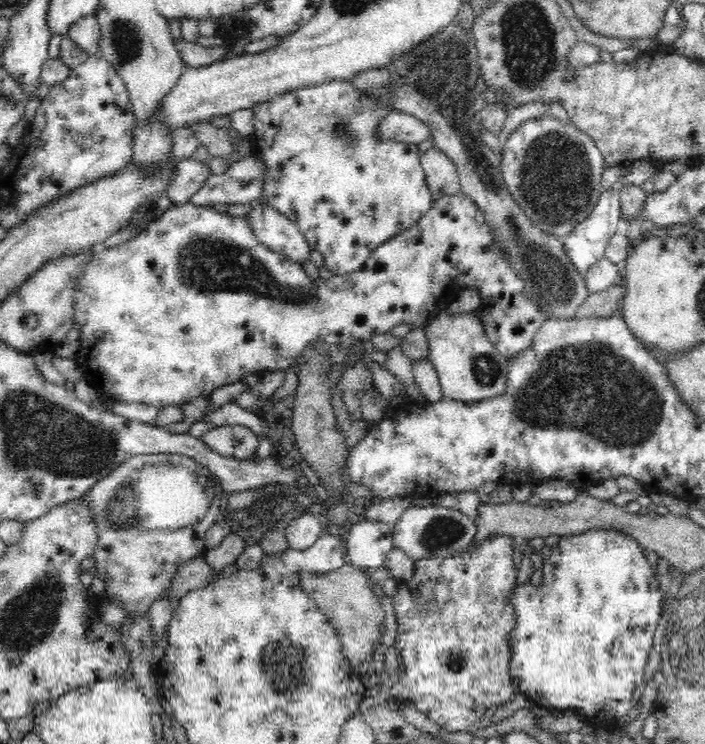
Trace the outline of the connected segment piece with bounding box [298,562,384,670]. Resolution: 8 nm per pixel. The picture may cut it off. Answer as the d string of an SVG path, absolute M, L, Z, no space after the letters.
M348 562L342 568L319 574L300 571L302 588L312 597L321 612L334 625L342 643L342 653L348 664L357 670L364 662L372 663L378 646L383 643L384 610L380 607L378 595L366 579L362 569Z

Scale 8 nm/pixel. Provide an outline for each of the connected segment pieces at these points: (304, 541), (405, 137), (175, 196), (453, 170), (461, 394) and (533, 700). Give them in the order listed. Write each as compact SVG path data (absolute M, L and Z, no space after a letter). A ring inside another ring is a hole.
M305 509L299 518L291 520L285 528L285 539L290 549L304 550L310 548L326 529L316 516Z
M392 110L381 120L376 132L378 139L394 139L398 142L419 144L428 138L428 127L417 118Z
M192 158L178 161L176 172L167 190L170 206L191 203L193 196L202 189L210 175L210 162L204 163Z
M435 146L420 156L433 200L457 194L461 189L460 177L454 161Z
M448 306L431 316L421 328L428 344L427 362L438 375L444 397L468 403L505 393L509 357L500 354L490 343L475 312L454 315Z
M588 530L582 534L564 536L560 538L552 553L543 560L542 579L539 586L514 586L511 590L510 600L514 605L517 616L517 624L511 631L511 638L507 644L510 644L511 660L510 675L518 679L520 689L526 693L529 704L536 704L548 710L575 711L583 715L588 725L594 727L610 728L620 725L626 720L631 722L638 716L640 706L638 704L638 690L643 683L644 671L650 650L654 646L654 632L658 628L658 620L662 616L662 596L660 583L654 573L654 568L644 557L643 549L637 545L637 542L630 538L628 534L622 534L618 530Z

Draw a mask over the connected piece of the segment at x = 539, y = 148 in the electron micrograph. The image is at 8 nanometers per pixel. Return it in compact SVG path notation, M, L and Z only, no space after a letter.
M550 115L519 124L507 136L500 155L500 170L514 201L537 229L560 242L594 210L604 192L599 180L605 161L595 141Z

